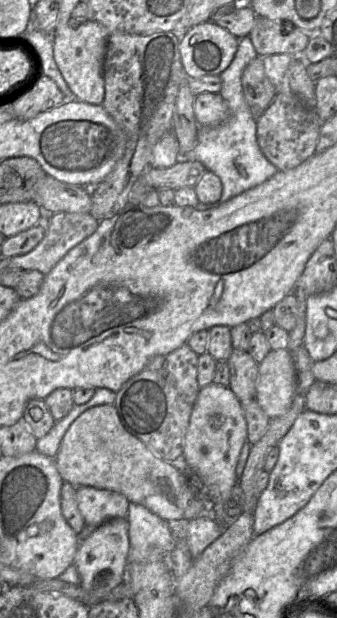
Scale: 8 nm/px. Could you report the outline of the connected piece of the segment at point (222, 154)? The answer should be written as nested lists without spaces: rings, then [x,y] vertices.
[[[249,36],[239,39],[238,49],[231,64],[219,75],[222,82],[222,88],[219,94],[228,104],[229,116],[223,123],[217,126],[198,126],[196,147],[191,153],[185,154],[180,158],[180,160],[196,160],[201,162],[206,170],[215,173],[222,182],[223,191],[221,198],[217,202],[210,204],[199,202],[195,207],[199,211],[214,209],[241,193],[262,184],[278,172],[278,169],[265,157],[258,145],[257,119],[252,115],[242,90],[242,73],[245,67],[257,56]]]

